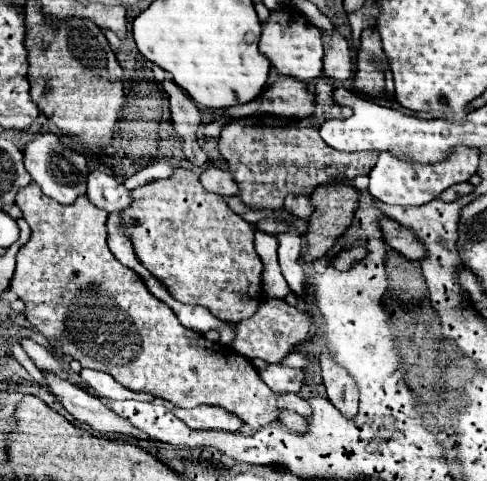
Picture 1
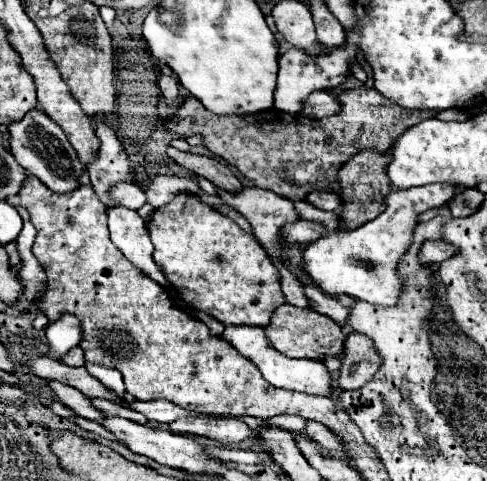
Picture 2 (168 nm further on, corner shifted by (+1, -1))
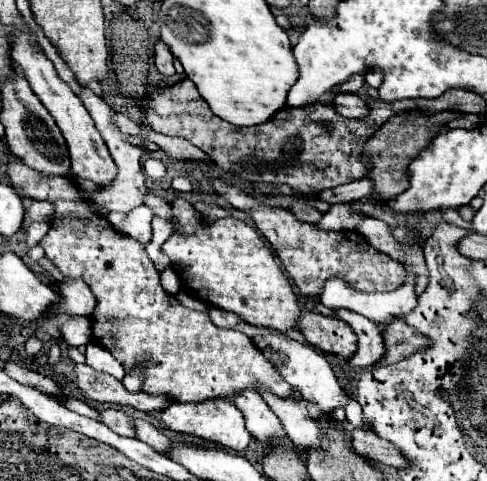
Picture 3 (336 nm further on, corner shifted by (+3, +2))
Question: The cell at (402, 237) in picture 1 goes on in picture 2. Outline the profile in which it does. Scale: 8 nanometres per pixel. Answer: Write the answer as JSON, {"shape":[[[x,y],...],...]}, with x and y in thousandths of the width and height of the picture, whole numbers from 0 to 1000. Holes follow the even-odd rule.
{"shape":[[[883,499],[883,503],[871,503],[867,520],[862,520],[862,541],[871,549],[883,549],[883,545],[912,545],[928,532],[936,532],[940,520],[932,507],[916,503],[916,499]]]}

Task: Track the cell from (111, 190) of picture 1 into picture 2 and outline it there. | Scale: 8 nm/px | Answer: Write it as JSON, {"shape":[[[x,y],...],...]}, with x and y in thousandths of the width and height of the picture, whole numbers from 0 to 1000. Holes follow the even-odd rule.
{"shape":[[[259,378],[259,383],[238,383],[230,391],[230,412],[246,424],[246,428],[259,428],[259,432],[275,432],[283,437],[292,424],[300,424],[300,403],[296,395],[275,383],[275,378]]]}

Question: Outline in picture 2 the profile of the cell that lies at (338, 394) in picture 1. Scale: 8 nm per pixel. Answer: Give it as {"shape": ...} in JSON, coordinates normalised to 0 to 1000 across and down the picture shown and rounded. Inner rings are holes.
{"shape":[[[715,694],[706,707],[702,765],[694,802],[702,811],[735,811],[768,786],[784,748],[768,723],[768,711],[747,694]]]}

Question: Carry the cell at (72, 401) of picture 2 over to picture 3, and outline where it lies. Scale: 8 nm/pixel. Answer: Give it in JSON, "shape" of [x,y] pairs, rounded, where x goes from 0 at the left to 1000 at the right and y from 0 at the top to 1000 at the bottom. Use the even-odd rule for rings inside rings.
{"shape":[[[197,846],[197,859],[205,863],[205,875],[214,884],[222,884],[230,896],[238,896],[242,904],[259,904],[259,909],[275,909],[275,888],[271,888],[271,875],[259,859],[242,854],[242,850],[205,850]]]}

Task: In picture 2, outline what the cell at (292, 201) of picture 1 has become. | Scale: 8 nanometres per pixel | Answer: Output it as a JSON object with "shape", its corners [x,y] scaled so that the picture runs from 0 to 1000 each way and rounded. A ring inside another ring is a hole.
{"shape":[[[674,395],[637,399],[628,416],[637,424],[645,424],[649,432],[657,432],[657,437],[698,437],[698,428],[702,428],[698,403],[694,399],[674,399]]]}

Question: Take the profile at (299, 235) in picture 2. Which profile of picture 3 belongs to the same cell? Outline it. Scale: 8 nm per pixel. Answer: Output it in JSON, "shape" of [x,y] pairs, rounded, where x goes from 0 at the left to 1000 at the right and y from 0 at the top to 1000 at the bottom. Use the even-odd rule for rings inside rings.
{"shape":[[[682,426],[678,439],[665,443],[649,468],[669,480],[719,480],[739,464],[739,455],[743,443],[731,435],[715,426]]]}

